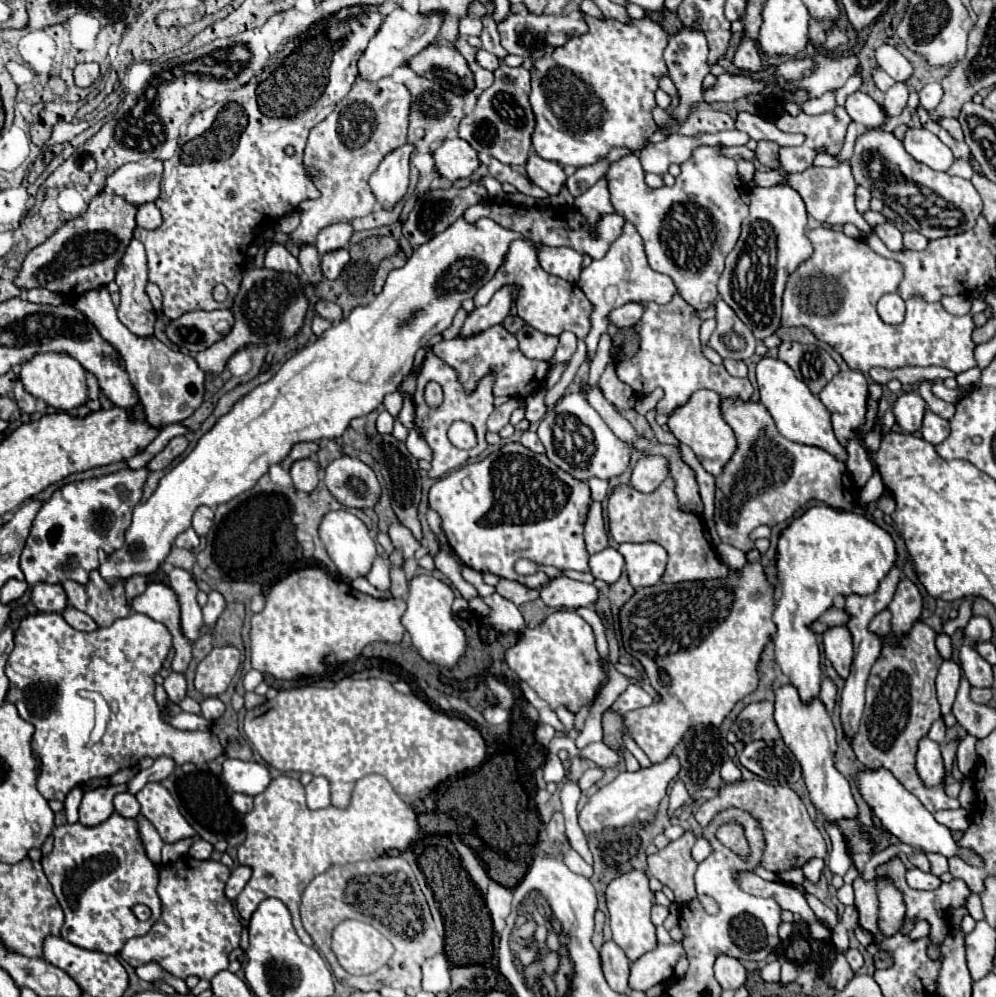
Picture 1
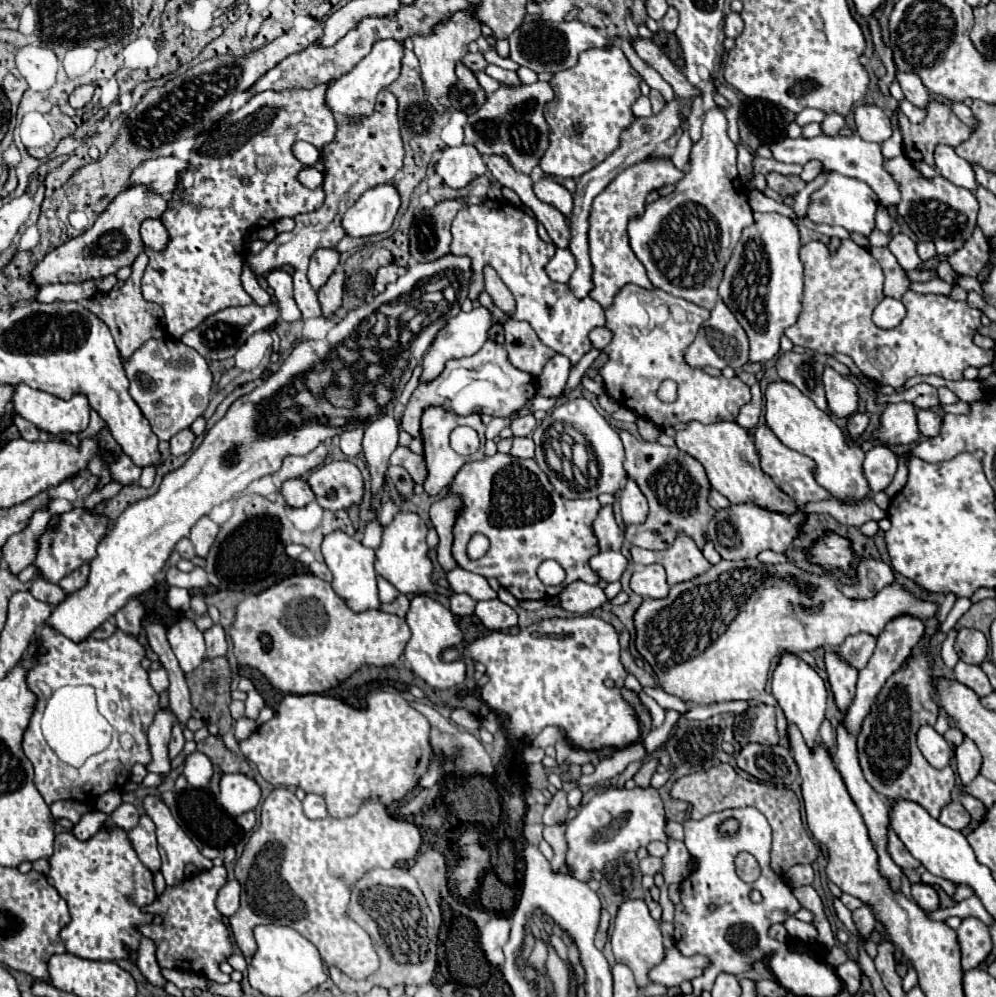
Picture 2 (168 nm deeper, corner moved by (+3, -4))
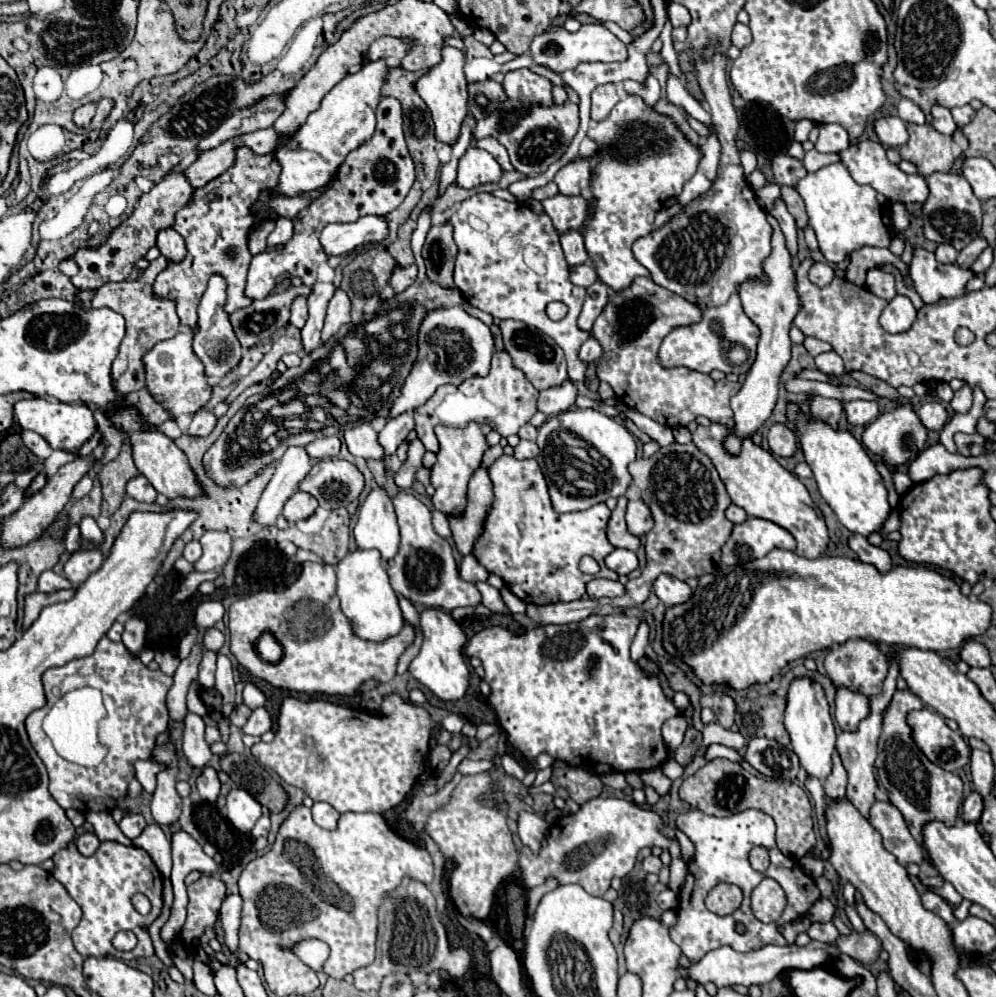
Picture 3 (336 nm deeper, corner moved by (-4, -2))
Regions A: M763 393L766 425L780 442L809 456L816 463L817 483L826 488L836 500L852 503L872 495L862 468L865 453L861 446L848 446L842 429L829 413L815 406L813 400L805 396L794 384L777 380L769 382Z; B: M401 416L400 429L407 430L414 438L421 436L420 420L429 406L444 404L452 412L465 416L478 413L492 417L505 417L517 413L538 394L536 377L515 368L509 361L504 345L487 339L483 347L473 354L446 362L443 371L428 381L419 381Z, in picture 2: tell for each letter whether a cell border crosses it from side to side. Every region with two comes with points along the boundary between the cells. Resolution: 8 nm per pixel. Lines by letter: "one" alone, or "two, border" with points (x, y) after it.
A: one
B: one

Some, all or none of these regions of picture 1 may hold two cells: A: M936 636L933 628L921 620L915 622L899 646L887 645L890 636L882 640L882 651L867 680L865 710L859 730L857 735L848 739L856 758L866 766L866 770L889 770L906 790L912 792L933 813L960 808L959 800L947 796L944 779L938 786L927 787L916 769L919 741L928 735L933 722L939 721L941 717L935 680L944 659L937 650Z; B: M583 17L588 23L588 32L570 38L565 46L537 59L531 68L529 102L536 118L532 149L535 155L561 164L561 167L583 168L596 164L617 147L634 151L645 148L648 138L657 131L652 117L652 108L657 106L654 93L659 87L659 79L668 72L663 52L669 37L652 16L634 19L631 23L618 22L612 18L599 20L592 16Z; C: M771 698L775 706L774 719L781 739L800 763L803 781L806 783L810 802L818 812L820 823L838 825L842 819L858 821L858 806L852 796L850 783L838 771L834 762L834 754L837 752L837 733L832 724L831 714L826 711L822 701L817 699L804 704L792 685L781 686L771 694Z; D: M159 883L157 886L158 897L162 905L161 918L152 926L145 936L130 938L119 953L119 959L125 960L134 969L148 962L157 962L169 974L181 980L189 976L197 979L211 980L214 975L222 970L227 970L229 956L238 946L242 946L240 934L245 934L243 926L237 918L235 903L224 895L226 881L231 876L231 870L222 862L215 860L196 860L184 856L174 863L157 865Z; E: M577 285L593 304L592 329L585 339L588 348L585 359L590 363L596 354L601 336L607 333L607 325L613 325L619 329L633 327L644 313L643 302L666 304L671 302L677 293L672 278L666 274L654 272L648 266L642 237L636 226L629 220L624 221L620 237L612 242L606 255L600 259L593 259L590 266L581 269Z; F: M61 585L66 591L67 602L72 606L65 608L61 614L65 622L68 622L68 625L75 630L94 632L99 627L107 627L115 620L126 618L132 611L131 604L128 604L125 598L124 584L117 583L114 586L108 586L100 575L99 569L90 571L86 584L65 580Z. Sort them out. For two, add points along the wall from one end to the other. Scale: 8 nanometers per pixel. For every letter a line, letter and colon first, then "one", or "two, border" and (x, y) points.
A: one
B: one
C: one
D: one
E: two, border (642, 303), (630, 300), (612, 309), (606, 315), (607, 324)
F: two, border (72, 607), (87, 613), (98, 627)

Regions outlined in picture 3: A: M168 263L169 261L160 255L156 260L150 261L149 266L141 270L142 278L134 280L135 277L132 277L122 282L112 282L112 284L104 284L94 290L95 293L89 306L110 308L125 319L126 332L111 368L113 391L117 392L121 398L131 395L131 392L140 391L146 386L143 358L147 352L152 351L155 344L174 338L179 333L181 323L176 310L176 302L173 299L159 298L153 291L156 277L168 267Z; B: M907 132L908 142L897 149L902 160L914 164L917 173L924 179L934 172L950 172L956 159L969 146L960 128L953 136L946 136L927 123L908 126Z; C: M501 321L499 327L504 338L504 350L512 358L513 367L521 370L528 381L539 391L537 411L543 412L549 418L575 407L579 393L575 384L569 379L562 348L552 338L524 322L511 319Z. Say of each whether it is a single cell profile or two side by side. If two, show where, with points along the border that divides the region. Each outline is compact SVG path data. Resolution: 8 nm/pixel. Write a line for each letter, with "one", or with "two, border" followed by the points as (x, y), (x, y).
A: one
B: one
C: two, border (568, 379), (558, 386), (548, 387), (539, 391)

